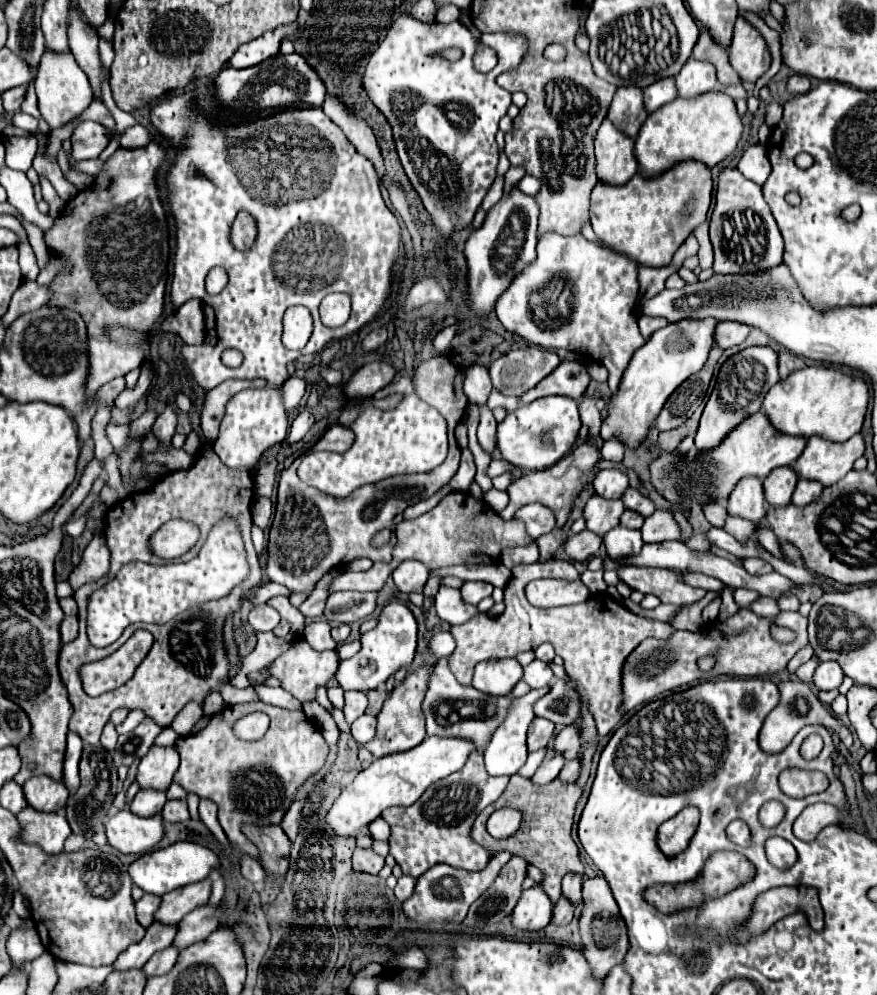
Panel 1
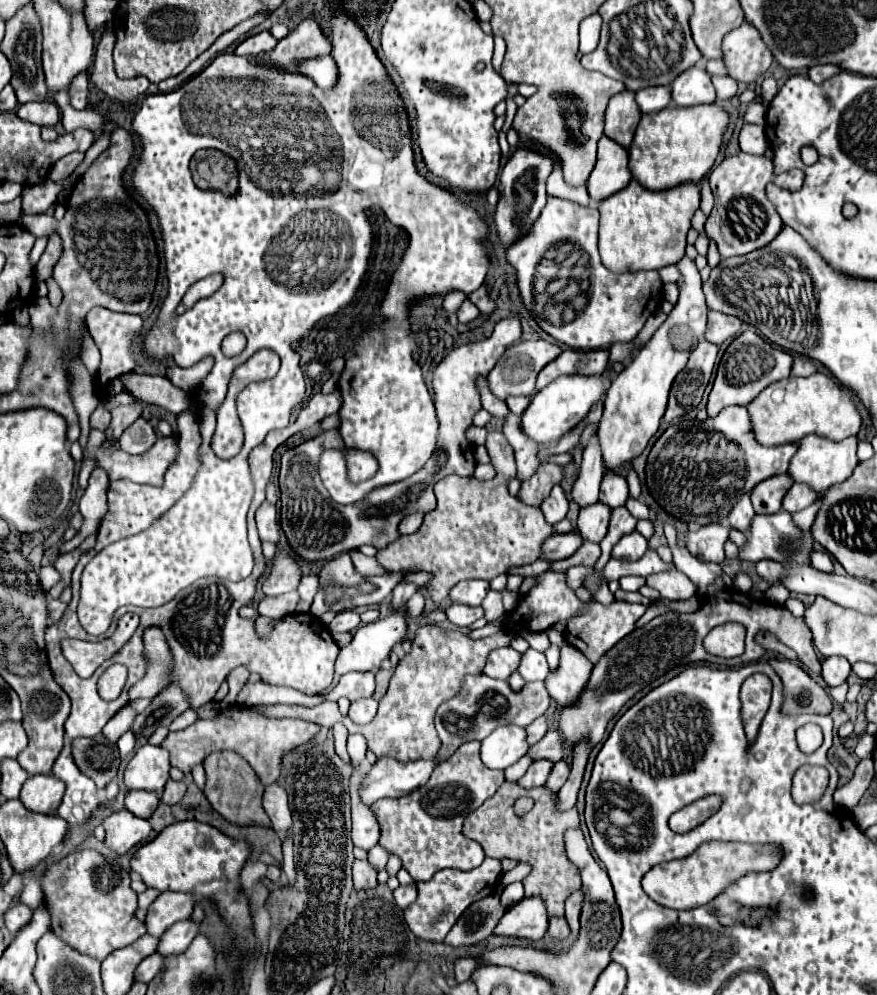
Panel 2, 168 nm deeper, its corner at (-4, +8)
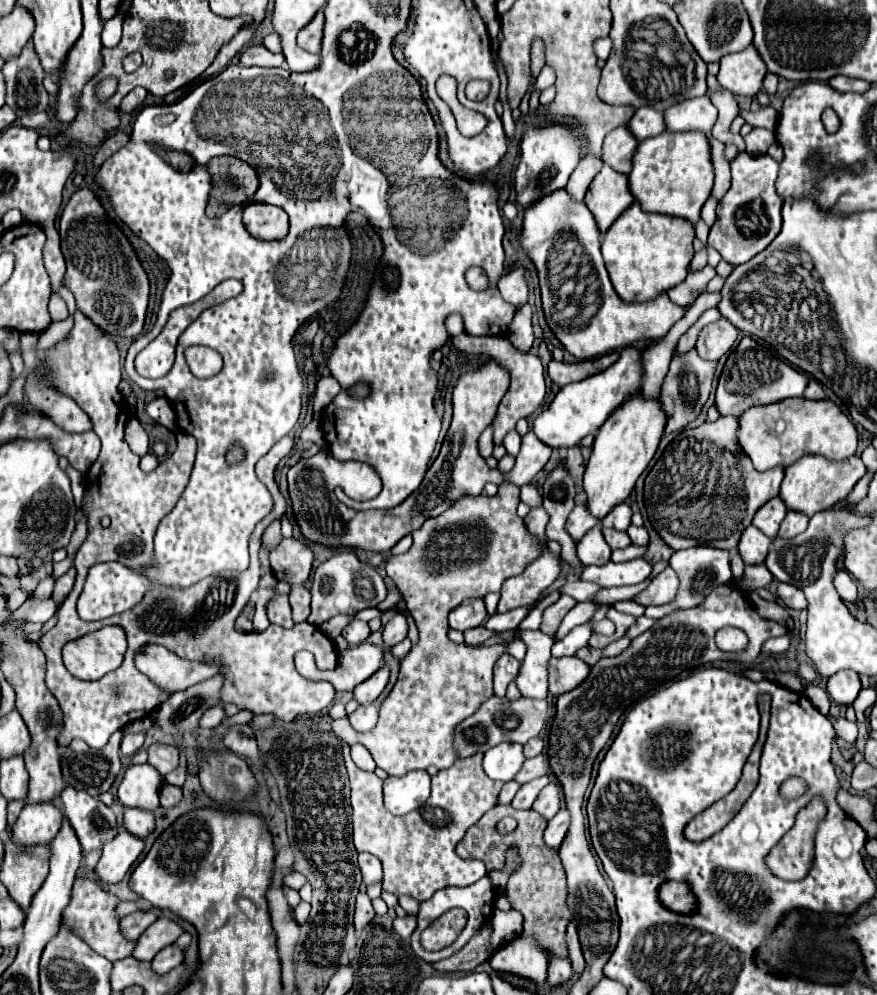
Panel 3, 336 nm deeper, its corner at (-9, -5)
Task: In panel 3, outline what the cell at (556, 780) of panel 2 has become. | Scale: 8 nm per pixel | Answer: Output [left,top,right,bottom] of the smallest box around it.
[533,781,563,819]

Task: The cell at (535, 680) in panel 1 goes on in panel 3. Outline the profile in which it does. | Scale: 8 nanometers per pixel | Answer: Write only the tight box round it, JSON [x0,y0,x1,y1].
[515,631,553,699]

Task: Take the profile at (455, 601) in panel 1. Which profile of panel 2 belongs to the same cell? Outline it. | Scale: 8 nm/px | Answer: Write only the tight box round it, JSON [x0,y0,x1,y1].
[446,604,482,628]

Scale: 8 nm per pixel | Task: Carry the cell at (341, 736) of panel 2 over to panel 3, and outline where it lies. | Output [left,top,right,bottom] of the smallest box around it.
[343,743,503,901]

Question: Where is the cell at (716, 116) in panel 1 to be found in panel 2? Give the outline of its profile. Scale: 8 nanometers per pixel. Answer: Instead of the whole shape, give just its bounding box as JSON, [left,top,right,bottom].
[630,104,728,190]

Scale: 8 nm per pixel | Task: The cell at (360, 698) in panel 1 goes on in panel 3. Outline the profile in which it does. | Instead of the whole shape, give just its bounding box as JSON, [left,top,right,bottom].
[353,667,389,705]

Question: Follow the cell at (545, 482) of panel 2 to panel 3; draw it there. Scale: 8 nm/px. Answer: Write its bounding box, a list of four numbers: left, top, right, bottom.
[525,505,549,537]

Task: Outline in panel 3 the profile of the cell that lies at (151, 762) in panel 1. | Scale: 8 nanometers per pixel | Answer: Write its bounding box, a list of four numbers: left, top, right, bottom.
[117,763,163,811]

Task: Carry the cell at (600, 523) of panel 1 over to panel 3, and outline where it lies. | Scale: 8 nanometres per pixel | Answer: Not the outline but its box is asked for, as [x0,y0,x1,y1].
[577,527,611,565]

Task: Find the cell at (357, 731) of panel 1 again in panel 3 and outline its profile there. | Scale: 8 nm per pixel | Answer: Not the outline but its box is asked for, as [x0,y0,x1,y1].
[349,705,379,733]

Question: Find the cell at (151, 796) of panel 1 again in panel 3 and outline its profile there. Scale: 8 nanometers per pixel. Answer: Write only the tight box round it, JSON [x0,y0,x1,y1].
[125,809,155,839]

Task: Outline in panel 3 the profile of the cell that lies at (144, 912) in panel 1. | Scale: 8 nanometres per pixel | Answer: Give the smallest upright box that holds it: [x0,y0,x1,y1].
[123,911,157,939]

